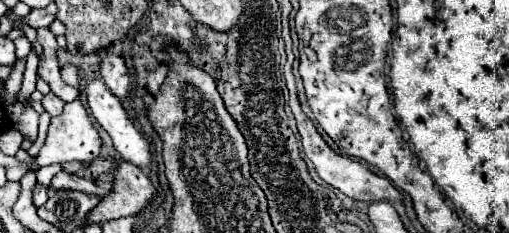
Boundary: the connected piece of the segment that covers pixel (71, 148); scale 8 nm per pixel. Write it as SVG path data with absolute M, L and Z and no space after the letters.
M81 98L65 104L63 114L53 118L49 124L49 132L47 132L47 140L37 156L37 164L39 166L47 166L47 164L55 164L55 162L75 162L75 160L95 160L101 154L101 146L103 140L97 132L97 128L91 122L89 112L85 110Z

